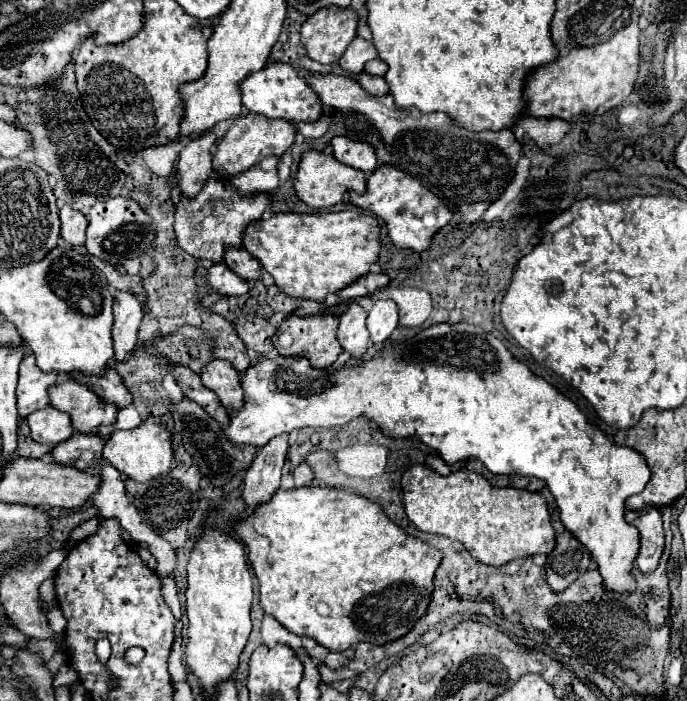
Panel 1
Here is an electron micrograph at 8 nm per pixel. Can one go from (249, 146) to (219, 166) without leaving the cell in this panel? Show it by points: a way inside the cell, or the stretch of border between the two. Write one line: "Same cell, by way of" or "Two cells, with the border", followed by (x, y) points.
Same cell, by way of (232, 147)

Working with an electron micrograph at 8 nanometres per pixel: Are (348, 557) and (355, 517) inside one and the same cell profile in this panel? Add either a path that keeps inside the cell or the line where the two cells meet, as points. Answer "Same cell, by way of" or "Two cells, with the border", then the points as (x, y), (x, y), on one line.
Same cell, by way of (354, 537)

